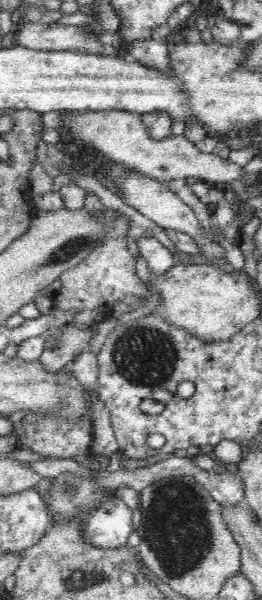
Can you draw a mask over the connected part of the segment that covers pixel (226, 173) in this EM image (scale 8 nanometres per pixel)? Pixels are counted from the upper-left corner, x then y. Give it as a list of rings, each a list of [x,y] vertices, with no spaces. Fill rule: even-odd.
[[[89,110],[82,113],[69,113],[69,131],[75,139],[93,145],[109,159],[123,164],[136,172],[147,175],[161,183],[173,180],[199,178],[201,181],[214,183],[230,183],[241,177],[241,167],[222,159],[217,154],[203,153],[197,146],[183,135],[172,136],[164,140],[151,137],[146,125],[142,122],[142,115],[124,110]]]

